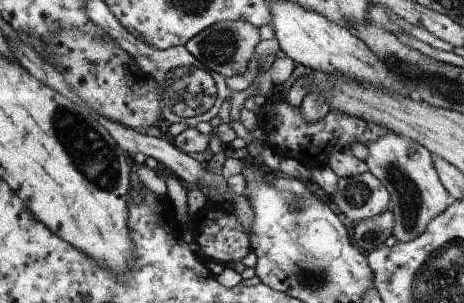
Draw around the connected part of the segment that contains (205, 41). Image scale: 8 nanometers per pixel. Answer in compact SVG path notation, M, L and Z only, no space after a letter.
M245 20L222 21L218 24L210 25L198 33L193 39L186 43L189 53L192 53L203 65L206 70L221 74L224 78L233 76L243 76L247 73L247 65L251 57L255 57L255 48L259 45L261 37L259 28Z

